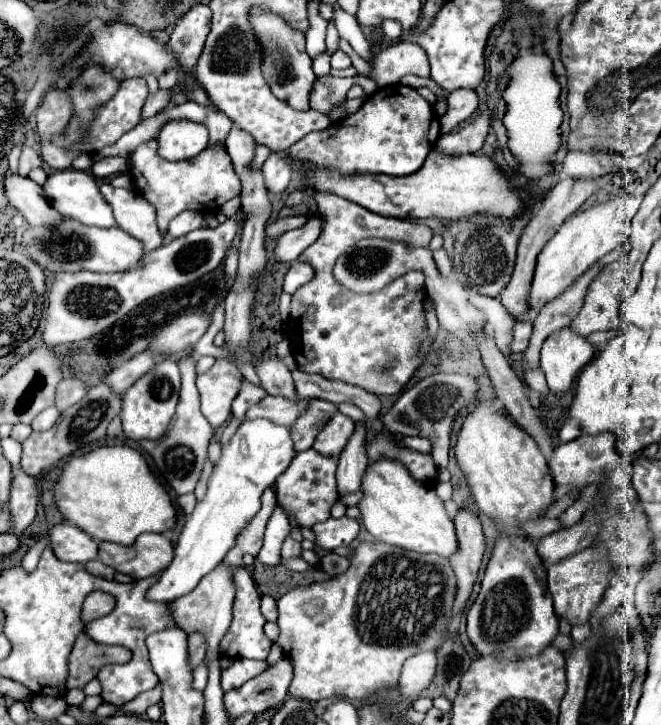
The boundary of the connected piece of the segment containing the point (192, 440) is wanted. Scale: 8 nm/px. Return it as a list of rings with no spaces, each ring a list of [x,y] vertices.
[[[194,355],[178,359],[178,367],[182,373],[182,389],[180,389],[180,401],[176,407],[176,415],[168,427],[168,431],[160,439],[144,439],[140,441],[140,447],[152,455],[162,479],[166,479],[168,487],[174,489],[178,495],[194,491],[198,477],[202,473],[204,457],[208,455],[208,443],[212,437],[212,425],[204,419],[200,413],[200,397],[196,389],[196,359]]]

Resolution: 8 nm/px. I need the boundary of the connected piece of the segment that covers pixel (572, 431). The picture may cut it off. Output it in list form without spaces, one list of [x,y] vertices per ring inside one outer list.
[[[566,423],[566,425],[560,429],[558,439],[560,439],[560,443],[566,443],[566,441],[576,439],[580,433],[582,433],[582,431],[580,431],[580,427],[576,427],[574,423]]]

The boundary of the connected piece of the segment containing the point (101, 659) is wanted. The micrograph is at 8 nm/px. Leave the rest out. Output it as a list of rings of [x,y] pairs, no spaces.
[[[84,631],[82,637],[76,639],[72,655],[70,655],[70,675],[68,675],[68,689],[82,689],[88,681],[92,681],[98,671],[108,663],[128,663],[132,653],[126,647],[102,645],[92,641]]]

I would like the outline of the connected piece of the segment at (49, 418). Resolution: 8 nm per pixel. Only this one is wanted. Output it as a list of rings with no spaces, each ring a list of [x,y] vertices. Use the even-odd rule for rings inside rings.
[[[56,407],[44,409],[44,411],[32,421],[32,429],[34,429],[34,431],[46,431],[46,429],[50,429],[50,427],[56,423],[58,415],[60,415],[60,411],[58,411]]]

